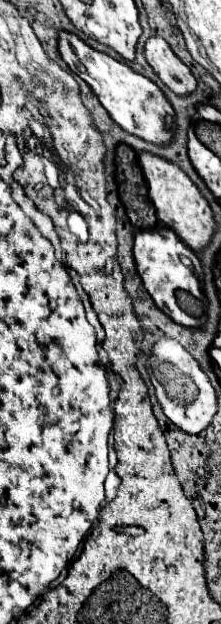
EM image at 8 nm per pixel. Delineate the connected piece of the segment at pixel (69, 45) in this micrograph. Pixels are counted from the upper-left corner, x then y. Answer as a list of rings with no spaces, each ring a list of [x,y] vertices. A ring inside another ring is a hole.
[[[59,32],[59,52],[61,58],[69,64],[71,72],[91,86],[103,108],[125,132],[157,146],[167,146],[171,142],[173,130],[165,128],[165,118],[169,114],[175,116],[175,112],[155,82],[137,74],[127,64],[117,62],[115,58],[89,48],[83,40],[79,40],[75,34],[69,32]]]

